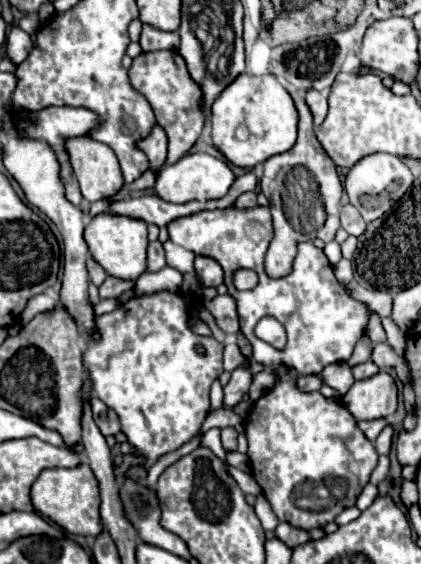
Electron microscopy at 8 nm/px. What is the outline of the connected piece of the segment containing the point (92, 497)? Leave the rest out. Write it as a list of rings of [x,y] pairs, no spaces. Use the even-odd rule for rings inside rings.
[[[86,462],[78,464],[76,468],[52,468],[40,472],[36,482],[32,484],[30,496],[38,514],[50,518],[70,534],[98,536],[104,530],[100,522],[100,484]]]

